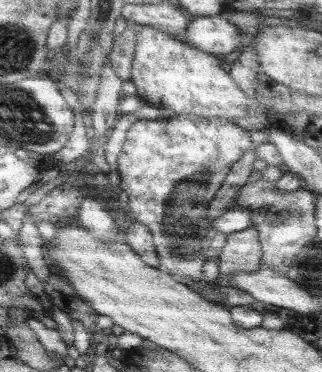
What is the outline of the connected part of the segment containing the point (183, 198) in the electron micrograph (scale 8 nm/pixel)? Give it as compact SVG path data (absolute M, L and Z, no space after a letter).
M182 114L175 115L174 120L139 120L130 126L116 169L128 190L128 215L153 234L158 256L157 269L170 274L182 284L189 285L190 282L203 279L204 265L210 256L218 256L217 251L211 251L212 234L206 230L206 210L232 165L244 152L254 150L255 147L250 133L232 119L205 119L194 114Z

